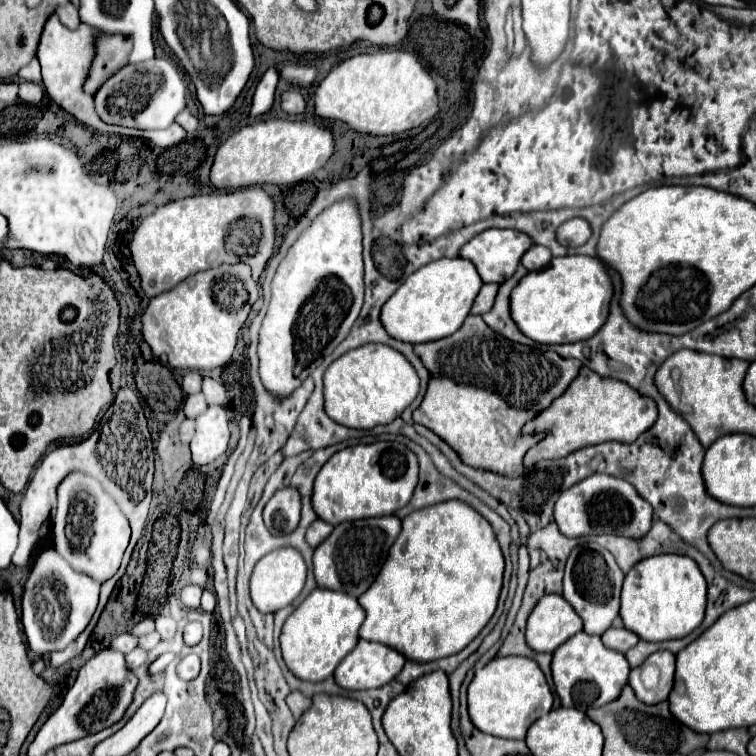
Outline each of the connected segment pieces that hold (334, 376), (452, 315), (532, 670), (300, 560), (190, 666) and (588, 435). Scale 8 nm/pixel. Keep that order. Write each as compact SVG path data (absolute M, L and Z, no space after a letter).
M366 343L338 357L324 373L326 413L344 427L372 429L394 421L420 393L416 369L404 355L388 345Z
M438 259L420 267L406 279L406 283L400 285L400 289L382 307L380 319L394 339L408 343L436 341L460 329L482 285L484 283L474 263L468 259Z
M494 657L482 671L476 671L468 687L468 713L472 723L496 737L524 739L530 725L554 705L552 689L542 669L528 657Z
M280 547L276 551L264 555L264 559L260 559L258 565L254 567L254 573L250 579L250 595L252 595L254 605L262 613L276 613L278 609L290 605L304 587L306 571L308 569L306 569L304 557L294 547Z
M186 655L186 657L178 663L176 671L178 671L178 677L184 679L184 681L196 679L198 673L200 673L200 657L198 657L198 655Z
M586 365L580 367L580 373L570 383L568 391L552 401L548 409L536 415L524 425L524 433L548 431L548 435L536 443L524 457L524 465L532 467L542 459L556 459L578 451L582 447L598 445L604 441L622 441L634 443L640 433L652 427L656 421L656 401L640 395L636 389L630 389L624 381L608 379L596 375Z

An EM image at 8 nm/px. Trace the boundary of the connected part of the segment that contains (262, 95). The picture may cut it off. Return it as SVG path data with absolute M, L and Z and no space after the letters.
M270 67L270 69L262 75L262 79L260 79L260 83L258 83L256 91L254 91L252 109L250 109L250 115L252 115L252 117L258 117L258 115L266 113L266 111L272 107L276 83L278 83L278 71L276 71L274 67Z

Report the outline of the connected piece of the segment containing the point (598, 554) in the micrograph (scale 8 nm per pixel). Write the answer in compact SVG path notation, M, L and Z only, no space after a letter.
M578 545L572 549L568 561L566 561L566 575L564 575L564 599L576 609L576 613L584 621L584 631L602 635L606 629L610 629L612 621L620 613L620 591L622 591L624 573L620 571L616 559L612 559L612 553L604 547L590 547L590 545Z

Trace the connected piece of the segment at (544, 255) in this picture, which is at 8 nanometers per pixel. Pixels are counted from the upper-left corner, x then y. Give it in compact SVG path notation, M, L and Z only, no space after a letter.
M534 245L532 249L528 249L522 257L522 265L528 269L528 271L540 271L544 269L552 259L552 253L550 249L542 247L542 245Z

